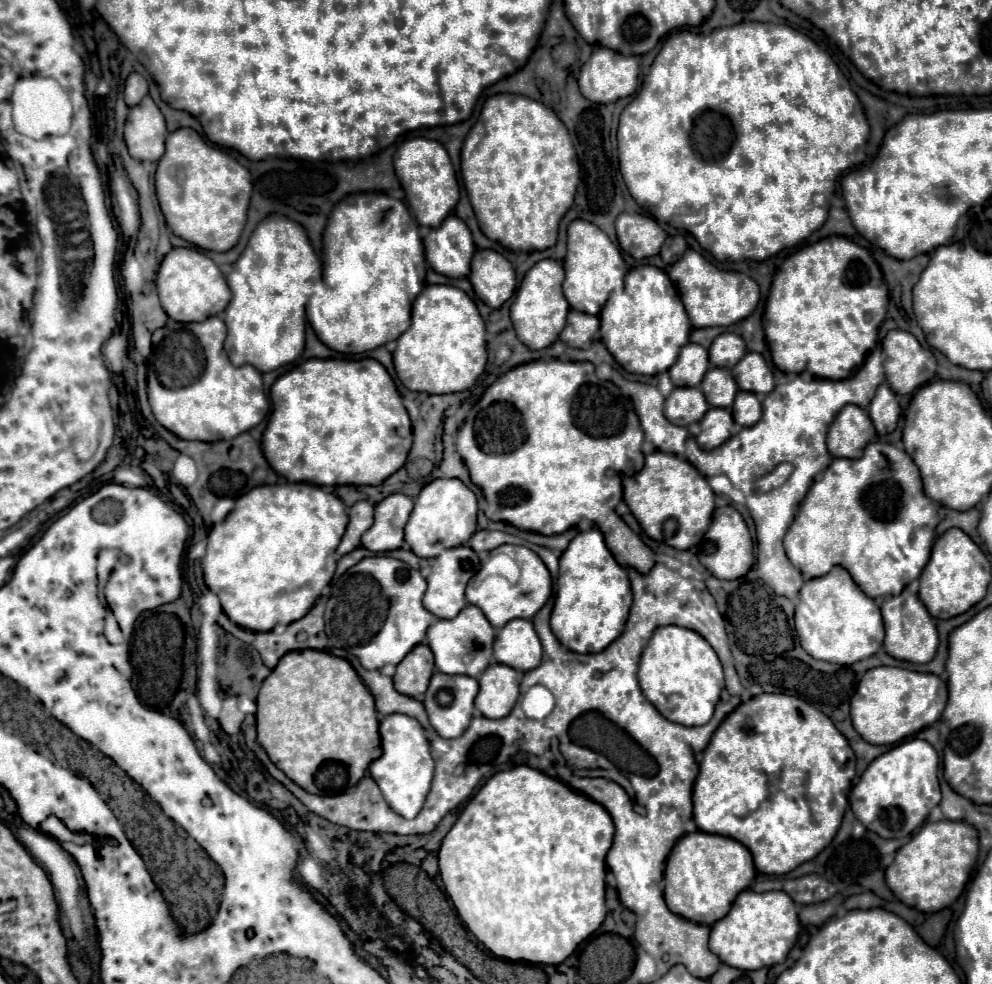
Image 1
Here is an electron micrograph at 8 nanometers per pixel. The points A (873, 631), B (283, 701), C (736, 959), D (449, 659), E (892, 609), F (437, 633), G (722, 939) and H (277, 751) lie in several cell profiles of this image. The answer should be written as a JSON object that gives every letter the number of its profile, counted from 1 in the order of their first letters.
{"A":1,"B":2,"C":3,"D":4,"E":5,"F":4,"G":3,"H":2}

